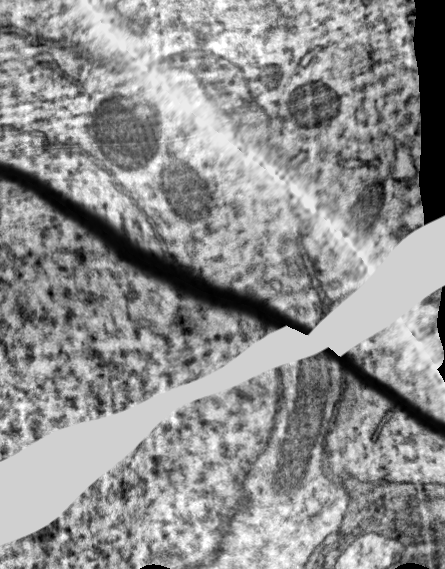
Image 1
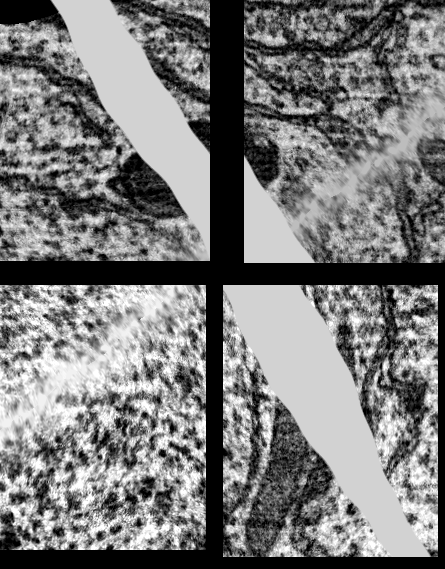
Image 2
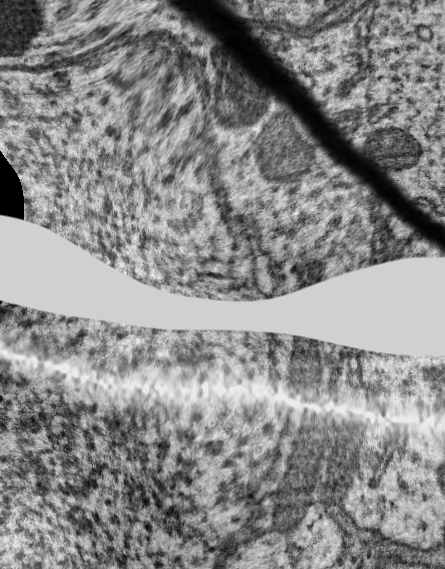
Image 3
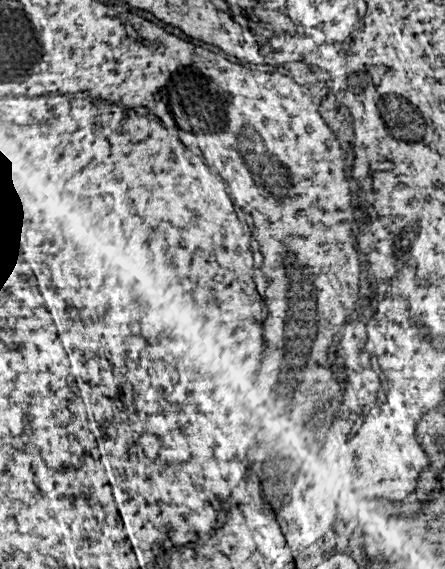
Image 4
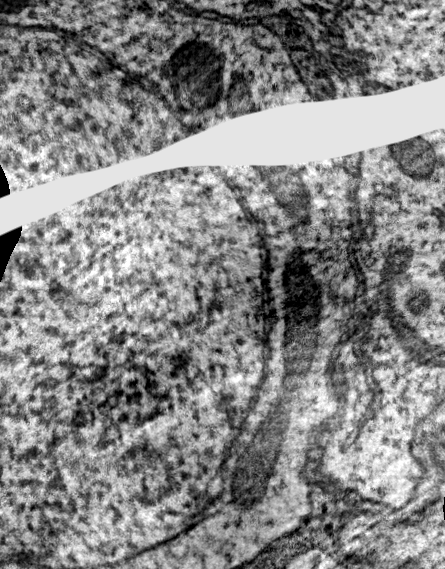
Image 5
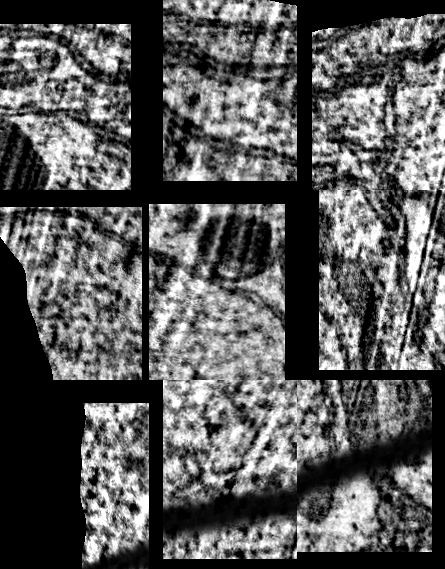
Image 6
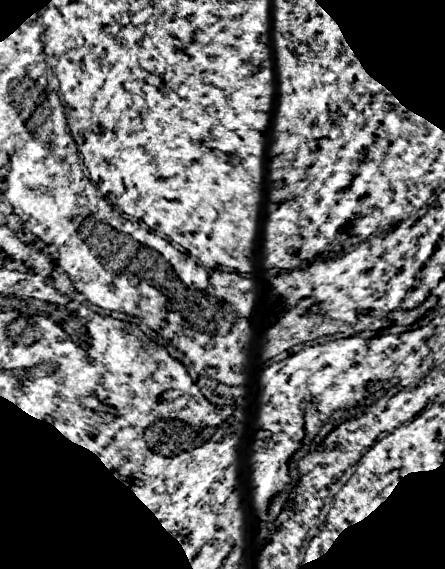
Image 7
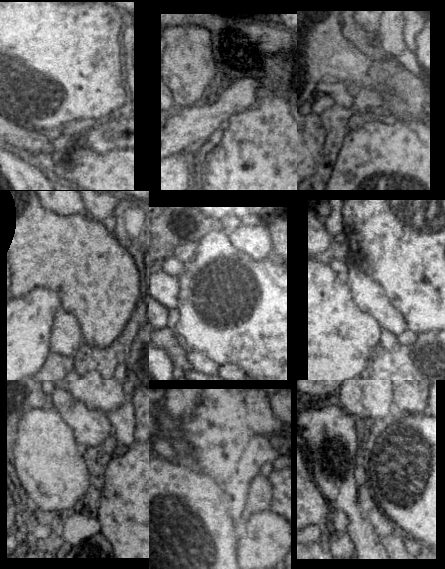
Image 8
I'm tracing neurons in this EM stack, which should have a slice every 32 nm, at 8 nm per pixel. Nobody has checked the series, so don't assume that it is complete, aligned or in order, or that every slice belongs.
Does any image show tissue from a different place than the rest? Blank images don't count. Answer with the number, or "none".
8

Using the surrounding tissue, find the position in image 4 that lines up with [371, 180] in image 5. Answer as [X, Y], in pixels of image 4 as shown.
[365, 156]

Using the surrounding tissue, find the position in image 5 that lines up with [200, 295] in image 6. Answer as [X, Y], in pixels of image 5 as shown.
[167, 129]

